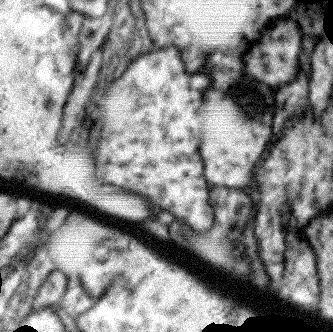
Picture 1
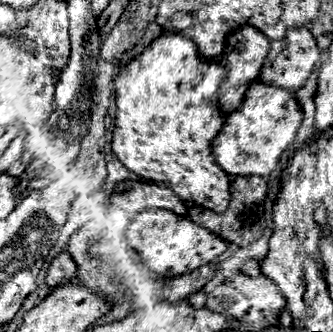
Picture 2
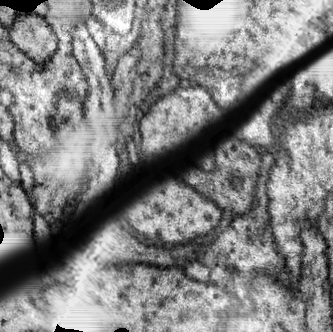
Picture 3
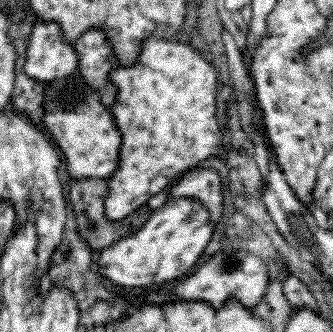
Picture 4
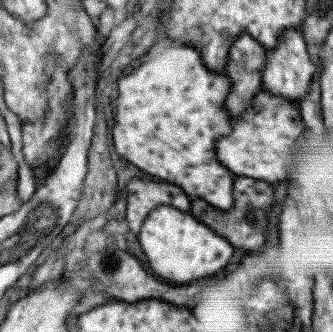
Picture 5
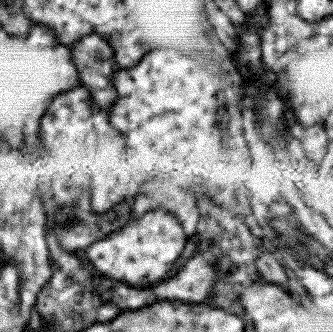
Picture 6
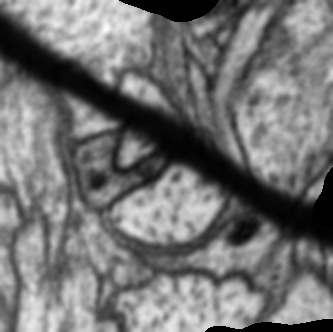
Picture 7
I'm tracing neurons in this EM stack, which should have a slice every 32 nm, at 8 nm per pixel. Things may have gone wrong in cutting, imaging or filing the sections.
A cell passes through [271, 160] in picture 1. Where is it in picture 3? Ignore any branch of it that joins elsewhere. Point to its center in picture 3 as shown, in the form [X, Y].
[318, 158]

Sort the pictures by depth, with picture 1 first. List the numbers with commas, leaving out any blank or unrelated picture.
1, 4, 7, 3, 5, 6, 2

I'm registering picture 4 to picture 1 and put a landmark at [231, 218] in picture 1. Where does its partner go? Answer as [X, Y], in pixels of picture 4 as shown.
[88, 205]

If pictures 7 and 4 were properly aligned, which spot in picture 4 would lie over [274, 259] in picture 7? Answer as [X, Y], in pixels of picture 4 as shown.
[265, 294]

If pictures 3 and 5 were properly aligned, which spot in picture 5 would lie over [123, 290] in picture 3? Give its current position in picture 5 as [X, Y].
[137, 323]

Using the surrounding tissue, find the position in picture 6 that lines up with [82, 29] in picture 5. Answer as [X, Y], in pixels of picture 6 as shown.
[261, 27]

